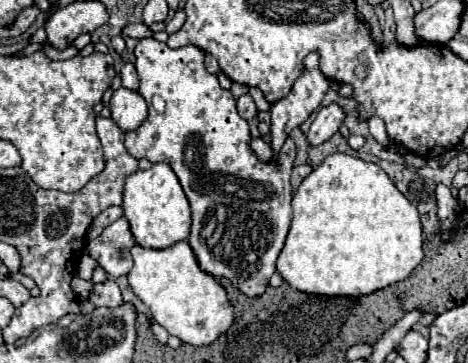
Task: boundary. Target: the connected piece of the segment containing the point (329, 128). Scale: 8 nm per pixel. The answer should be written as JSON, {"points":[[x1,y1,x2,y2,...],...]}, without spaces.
{"points":[[337,102,321,108,317,112,315,120,311,122,311,128,309,128,309,134,307,134,309,142,311,144,323,144,325,140,329,140,339,130,343,120,345,120,345,112]]}

